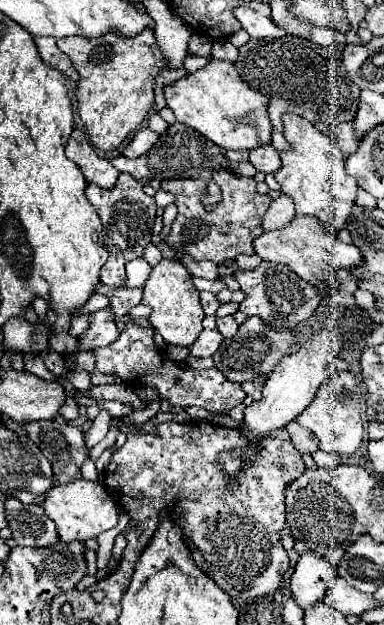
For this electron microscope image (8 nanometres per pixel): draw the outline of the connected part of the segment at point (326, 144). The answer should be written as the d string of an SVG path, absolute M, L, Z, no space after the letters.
M284 114L284 136L292 144L292 150L282 152L282 166L274 174L280 184L280 194L286 194L294 200L296 216L314 216L324 226L324 232L332 238L344 228L354 200L356 200L356 180L344 170L344 156L336 148L330 136L318 132L308 120L300 116Z

